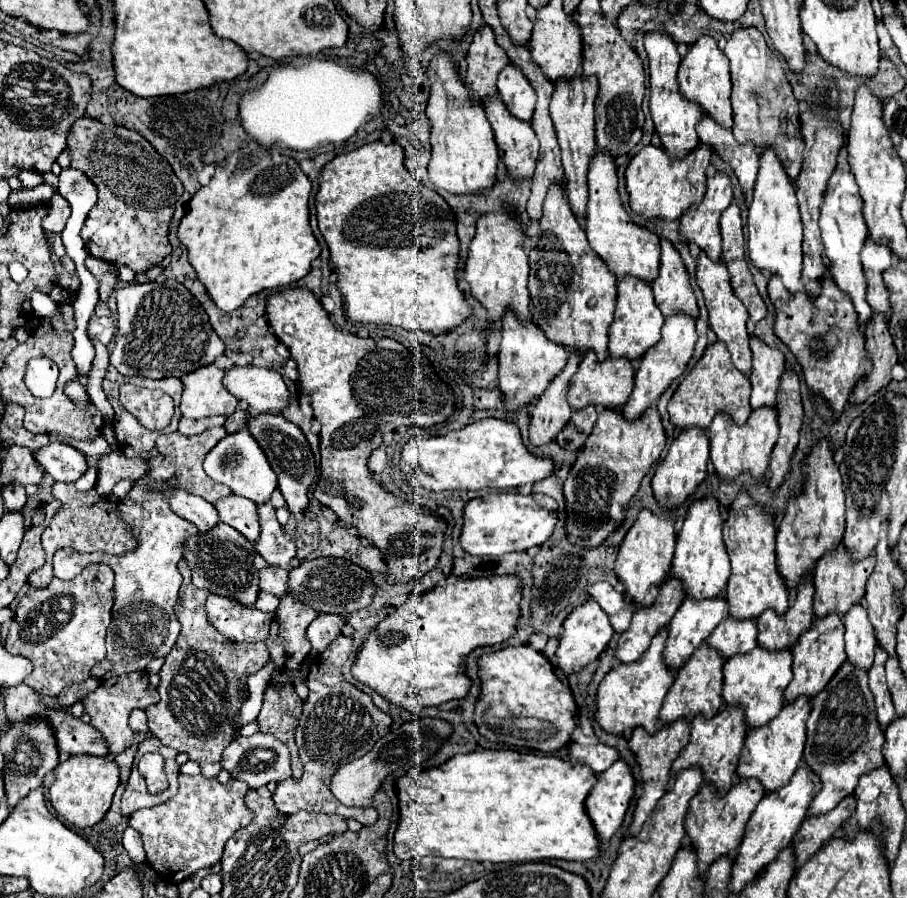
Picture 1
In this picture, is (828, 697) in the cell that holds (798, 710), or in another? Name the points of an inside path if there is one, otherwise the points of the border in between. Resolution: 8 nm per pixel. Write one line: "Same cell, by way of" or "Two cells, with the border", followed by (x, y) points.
Two cells, with the border (803, 760), (803, 754), (807, 737), (807, 720), (809, 719), (812, 710), (810, 699)

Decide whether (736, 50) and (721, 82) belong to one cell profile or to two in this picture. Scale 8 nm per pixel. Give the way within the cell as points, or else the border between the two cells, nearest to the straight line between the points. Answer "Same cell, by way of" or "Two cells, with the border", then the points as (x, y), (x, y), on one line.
Two cells, with the border (723, 50), (723, 52), (725, 52), (725, 54), (727, 55), (730, 64), (732, 82), (731, 102), (734, 120), (732, 129)

